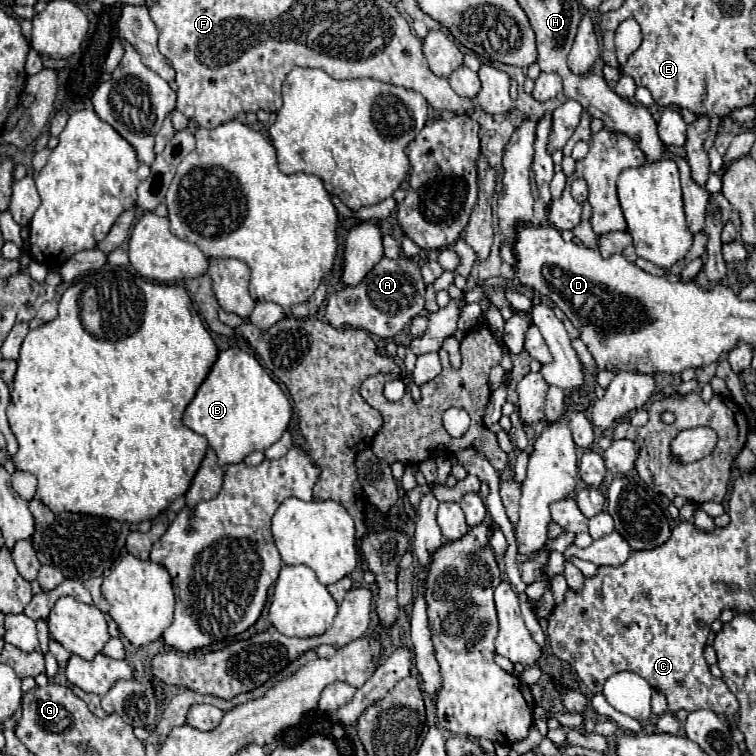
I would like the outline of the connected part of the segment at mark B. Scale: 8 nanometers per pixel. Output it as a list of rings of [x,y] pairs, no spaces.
[[[238,347],[218,353],[206,379],[198,387],[194,399],[186,407],[184,425],[208,439],[216,451],[218,463],[240,463],[252,451],[266,451],[286,431],[292,417],[292,407],[284,391],[272,381],[256,357]]]

